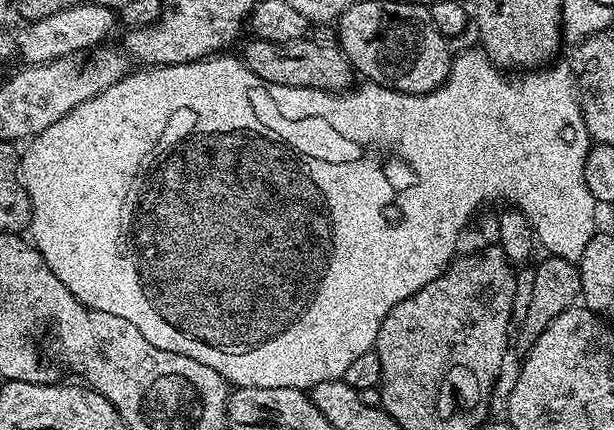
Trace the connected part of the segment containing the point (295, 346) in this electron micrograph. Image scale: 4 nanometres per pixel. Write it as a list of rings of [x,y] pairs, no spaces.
[[[482,48],[474,49],[467,50],[464,54],[456,53],[447,79],[441,83],[437,90],[428,94],[406,94],[369,81],[364,81],[360,90],[352,88],[346,92],[269,84],[258,78],[238,57],[227,58],[231,56],[212,56],[203,58],[199,62],[186,62],[176,66],[139,68],[136,74],[135,71],[129,72],[120,82],[113,84],[113,88],[105,88],[99,95],[85,100],[84,103],[77,104],[67,115],[62,116],[61,120],[57,120],[55,124],[45,128],[43,132],[26,143],[27,151],[25,149],[22,151],[19,160],[19,178],[22,180],[25,192],[31,201],[30,241],[45,260],[45,264],[49,264],[49,268],[55,273],[57,280],[61,280],[61,284],[65,284],[65,288],[69,288],[69,292],[73,292],[73,296],[88,310],[110,312],[113,316],[121,316],[123,319],[129,320],[129,324],[135,325],[141,331],[141,336],[145,336],[145,340],[149,340],[149,344],[153,344],[165,352],[177,352],[181,356],[189,356],[193,360],[205,364],[205,368],[213,368],[213,372],[217,372],[221,377],[233,380],[233,382],[235,378],[234,385],[236,387],[295,386],[310,388],[325,380],[342,379],[345,368],[349,368],[349,364],[353,364],[353,360],[357,360],[357,356],[365,356],[365,352],[373,349],[377,340],[377,332],[381,328],[385,316],[389,316],[391,309],[397,304],[401,304],[401,300],[413,296],[413,292],[425,288],[425,284],[437,280],[437,276],[446,272],[456,257],[455,245],[459,242],[459,233],[470,224],[471,217],[486,202],[503,202],[499,204],[506,204],[508,207],[520,210],[531,221],[531,226],[537,235],[538,245],[542,249],[544,246],[548,255],[564,258],[570,262],[578,263],[582,259],[588,237],[596,233],[595,209],[597,209],[597,203],[593,192],[589,192],[589,184],[585,184],[585,160],[591,151],[593,139],[585,128],[583,110],[579,106],[579,84],[575,81],[574,69],[570,65],[548,64],[542,68],[528,69],[526,72],[520,73],[523,74],[520,78],[507,79],[503,75],[506,73],[489,60],[489,56]]]

